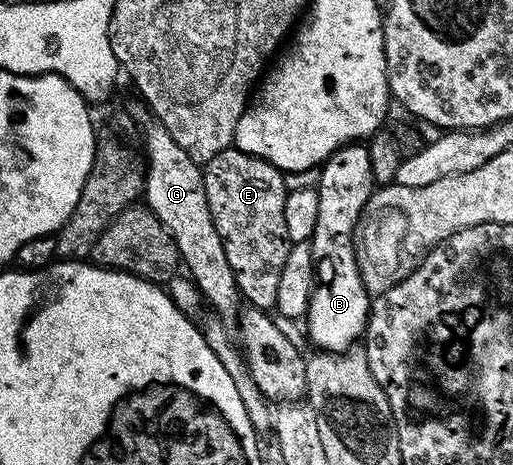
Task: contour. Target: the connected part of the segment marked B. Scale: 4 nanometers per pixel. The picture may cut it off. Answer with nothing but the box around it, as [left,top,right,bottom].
[304,143,376,353]

